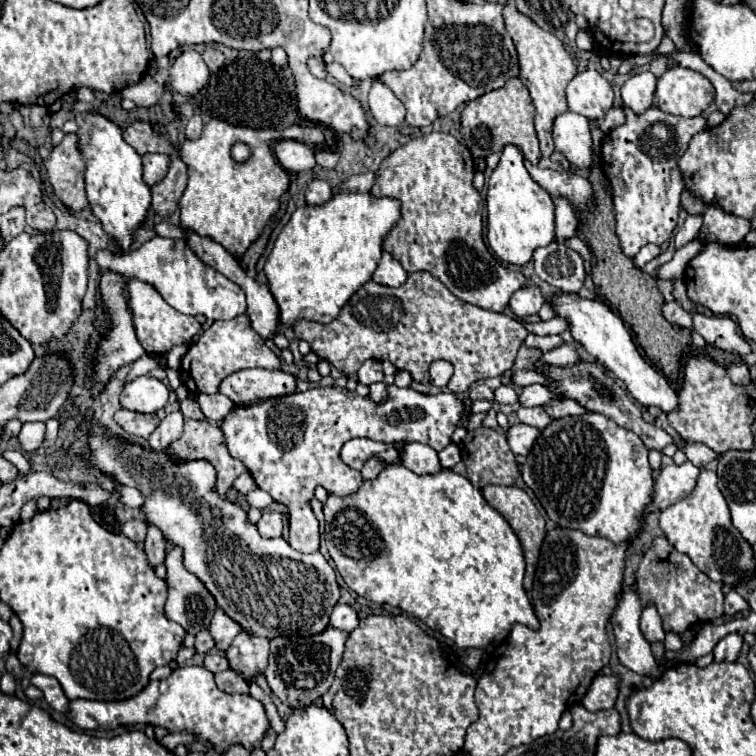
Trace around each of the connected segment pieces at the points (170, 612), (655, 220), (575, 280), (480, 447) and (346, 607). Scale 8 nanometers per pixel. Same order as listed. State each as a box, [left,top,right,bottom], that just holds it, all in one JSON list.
[[164,546,216,634],[602,106,706,258],[534,242,584,292],[464,428,520,488],[330,604,358,632]]

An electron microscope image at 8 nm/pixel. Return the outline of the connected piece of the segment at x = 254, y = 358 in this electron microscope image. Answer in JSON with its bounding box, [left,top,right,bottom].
[182,314,280,394]

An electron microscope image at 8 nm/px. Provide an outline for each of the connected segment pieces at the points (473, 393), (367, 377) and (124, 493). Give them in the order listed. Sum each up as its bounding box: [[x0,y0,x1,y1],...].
[[470,382,492,400],[358,360,384,386],[114,486,144,508]]

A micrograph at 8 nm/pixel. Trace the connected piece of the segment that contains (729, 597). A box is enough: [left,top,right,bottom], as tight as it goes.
[724,590,748,614]

